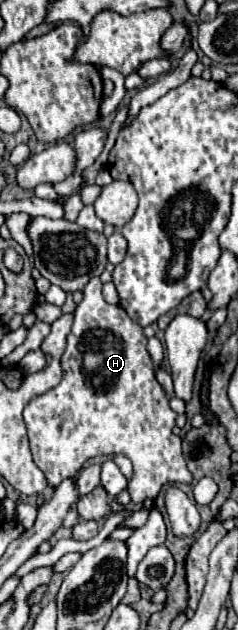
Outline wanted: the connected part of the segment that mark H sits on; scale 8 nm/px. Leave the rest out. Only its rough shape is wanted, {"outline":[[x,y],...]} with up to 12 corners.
{"outline":[[93,277],[61,383],[23,411],[51,487],[93,457],[127,491],[191,483],[143,327]]}

